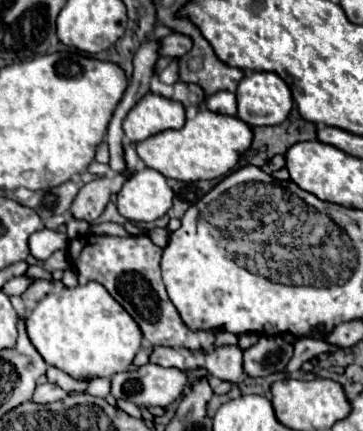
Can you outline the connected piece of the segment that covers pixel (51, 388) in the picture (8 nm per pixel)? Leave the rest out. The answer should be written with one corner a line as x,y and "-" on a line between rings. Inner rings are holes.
44,383
44,385
38,385
38,387
36,387
32,401
34,401
34,403
54,403
54,401
62,401
66,395
68,395
68,393
66,393
64,389
60,389
58,385

